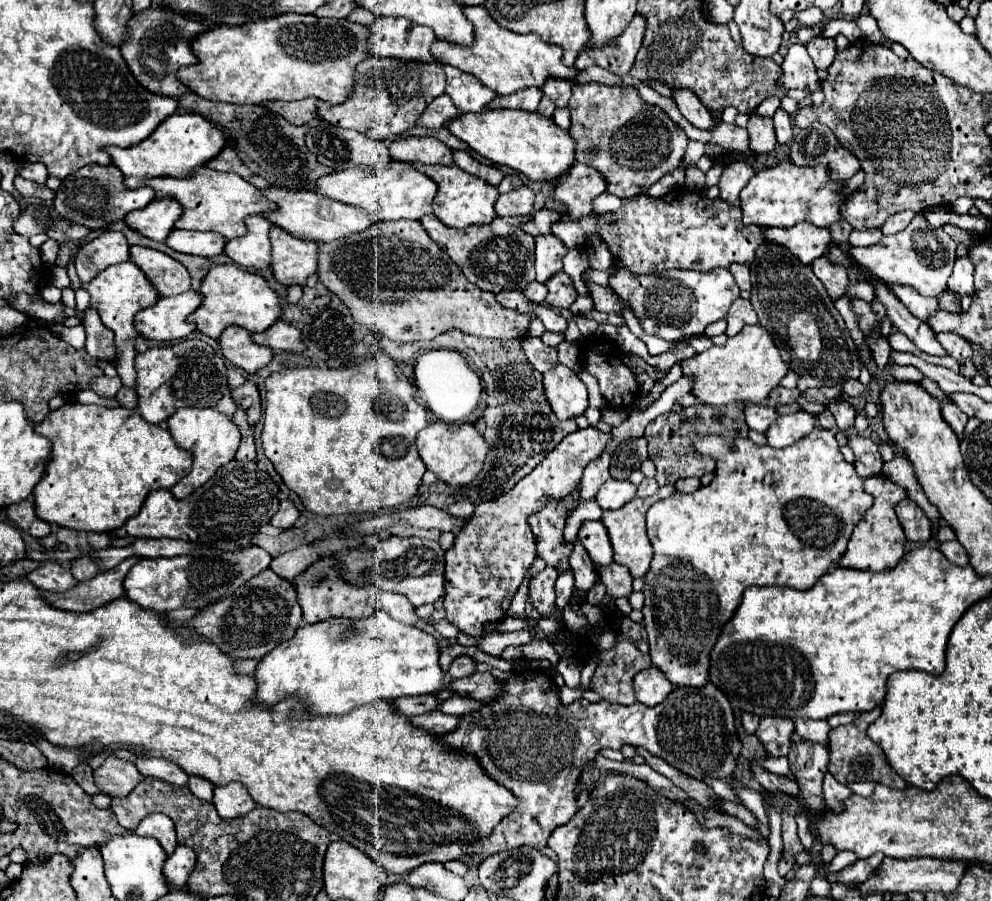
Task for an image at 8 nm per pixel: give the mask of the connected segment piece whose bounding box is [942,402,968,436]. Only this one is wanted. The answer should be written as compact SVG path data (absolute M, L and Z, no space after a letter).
M952 402L942 404L942 416L944 416L944 420L950 424L950 428L952 428L958 436L962 436L964 428L966 428L966 422L968 422L968 416L962 414L962 410L958 410L958 406L954 406Z

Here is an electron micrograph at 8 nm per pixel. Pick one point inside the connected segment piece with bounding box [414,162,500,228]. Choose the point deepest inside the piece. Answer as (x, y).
(462, 200)

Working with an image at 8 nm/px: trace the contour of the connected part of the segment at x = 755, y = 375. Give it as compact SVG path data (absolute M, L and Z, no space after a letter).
M760 324L744 326L736 336L728 338L724 346L712 346L702 354L682 360L686 376L696 376L692 394L708 406L724 406L728 402L762 404L768 394L782 382L788 372L788 364L780 358L778 346L774 344L768 330Z

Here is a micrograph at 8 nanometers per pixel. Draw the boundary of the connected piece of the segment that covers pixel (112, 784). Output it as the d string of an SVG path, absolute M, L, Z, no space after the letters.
M108 758L98 770L94 770L94 782L98 790L110 798L126 798L142 778L144 776L132 762L118 758Z

